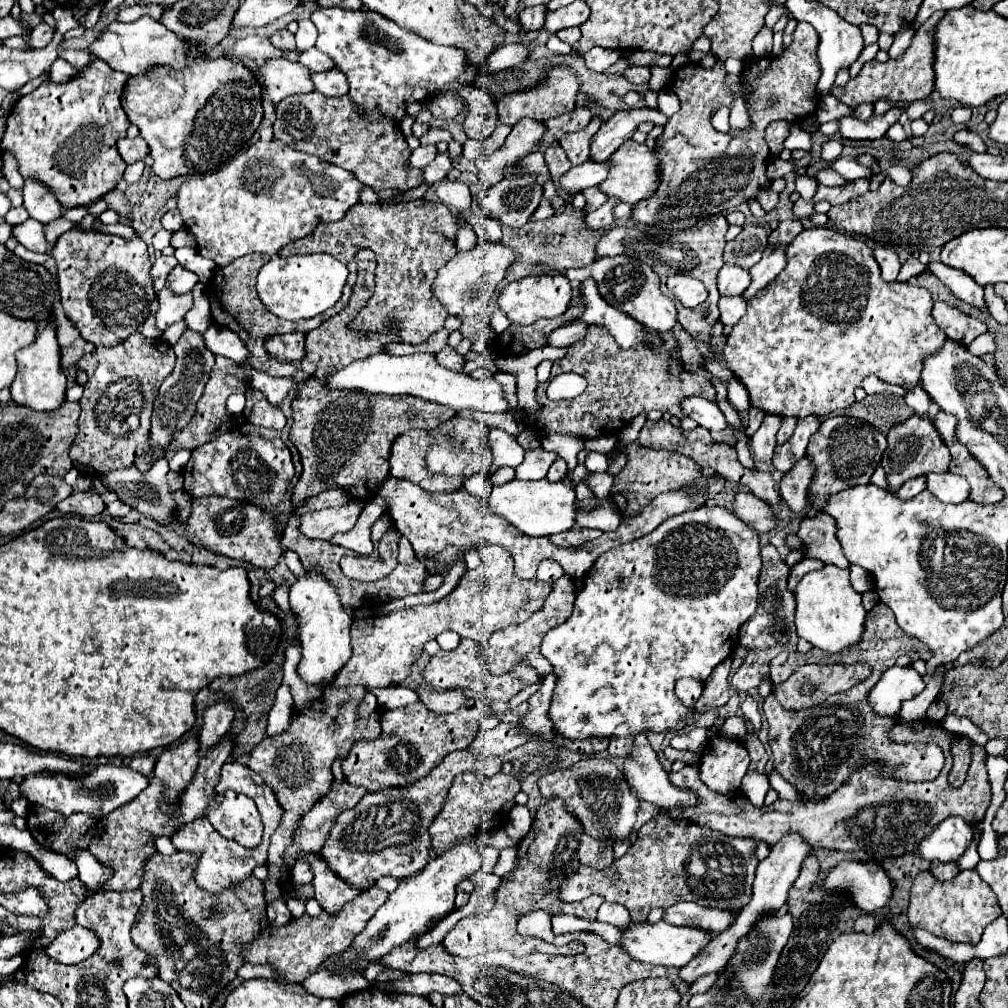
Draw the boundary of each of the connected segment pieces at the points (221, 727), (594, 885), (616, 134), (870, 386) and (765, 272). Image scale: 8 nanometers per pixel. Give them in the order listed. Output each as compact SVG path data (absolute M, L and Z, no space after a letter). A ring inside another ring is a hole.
M213 704L203 714L203 728L199 732L199 750L207 752L221 738L227 736L233 722L233 708L231 704Z
M661 812L655 820L641 826L627 854L611 868L603 872L579 868L575 876L571 874L569 880L561 884L561 900L577 902L591 894L599 894L607 902L623 904L637 922L645 922L653 908L669 908L681 900L701 906L725 906L733 908L733 914L737 914L749 904L751 884L759 864L755 844L753 838L723 836L709 828L697 828L697 824L677 822ZM613 870L621 874L615 882L607 878Z
M629 108L615 112L607 122L601 124L597 136L593 136L593 148L589 160L605 162L613 150L617 150L625 140L633 136L641 122L650 121L654 125L664 126L667 116L651 108Z
M869 376L869 378L865 378L861 386L865 388L867 394L877 394L877 392L895 392L895 394L899 394L899 396L905 396L905 390L903 390L903 388L899 388L899 386L891 386L891 384L887 384L887 382L879 380L877 376Z
M769 248L763 252L763 258L759 264L755 264L749 274L751 274L751 284L745 290L745 294L741 294L745 300L749 300L751 296L755 296L757 292L761 292L767 284L771 284L779 272L785 268L787 260L785 260L785 250L783 248Z

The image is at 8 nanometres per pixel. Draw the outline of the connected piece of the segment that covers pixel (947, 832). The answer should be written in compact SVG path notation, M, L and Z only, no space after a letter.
M945 818L943 824L937 824L931 834L927 834L919 844L917 852L921 858L933 862L951 862L957 860L965 848L971 844L971 826L959 818Z

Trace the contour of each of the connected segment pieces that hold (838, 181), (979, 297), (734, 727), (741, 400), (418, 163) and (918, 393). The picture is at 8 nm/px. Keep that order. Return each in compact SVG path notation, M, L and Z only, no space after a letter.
M829 168L820 170L817 173L815 179L818 184L823 184L829 187L842 186L843 184L846 184L848 182L842 176L837 174L837 172L832 171Z
M933 262L929 264L929 270L945 284L949 286L949 290L963 302L971 304L971 306L977 307L981 310L987 308L984 299L984 287L973 282L965 272L961 270L955 270L955 268L949 268L941 262Z
M731 716L725 720L723 728L721 728L721 734L727 736L727 738L737 738L741 740L745 734L747 734L747 728L745 728L745 720L739 718L739 716Z
M735 378L729 382L727 386L729 392L729 402L737 412L747 412L749 410L749 394L745 392L745 388L741 388L741 382L737 382Z
M419 146L411 152L409 168L425 168L435 158L435 146Z
M915 386L913 390L907 392L905 396L905 402L907 406L919 414L919 416L927 416L929 414L929 408L931 408L931 400L929 400L929 394L921 388L921 386Z

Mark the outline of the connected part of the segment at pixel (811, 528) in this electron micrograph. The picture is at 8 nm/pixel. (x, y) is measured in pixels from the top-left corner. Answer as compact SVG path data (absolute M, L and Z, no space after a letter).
M819 512L813 518L805 518L799 528L799 540L805 544L803 552L807 558L819 558L825 564L835 564L839 568L847 568L849 560L841 552L841 544L837 540L837 522Z

